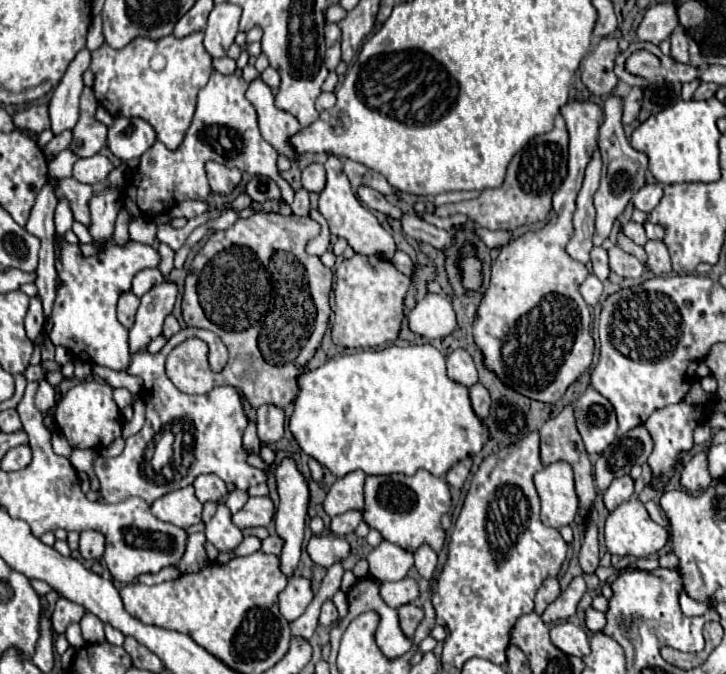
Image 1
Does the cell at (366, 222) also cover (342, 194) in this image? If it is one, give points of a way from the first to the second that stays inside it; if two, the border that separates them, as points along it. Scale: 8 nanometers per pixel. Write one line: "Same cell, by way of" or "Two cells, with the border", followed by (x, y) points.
Same cell, by way of (346, 211)

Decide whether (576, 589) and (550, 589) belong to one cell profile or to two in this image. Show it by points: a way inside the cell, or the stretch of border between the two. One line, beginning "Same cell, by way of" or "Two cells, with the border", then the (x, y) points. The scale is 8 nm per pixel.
Two cells, with the border (542, 616), (546, 612), (548, 605), (550, 605), (550, 603), (553, 603), (561, 595), (561, 590)

